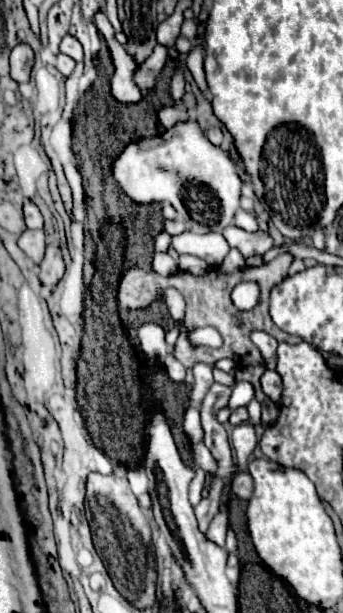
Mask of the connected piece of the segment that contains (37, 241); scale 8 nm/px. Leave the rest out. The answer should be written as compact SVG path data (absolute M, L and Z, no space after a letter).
M25 230L19 236L19 248L35 262L39 264L45 254L45 234L43 230Z

